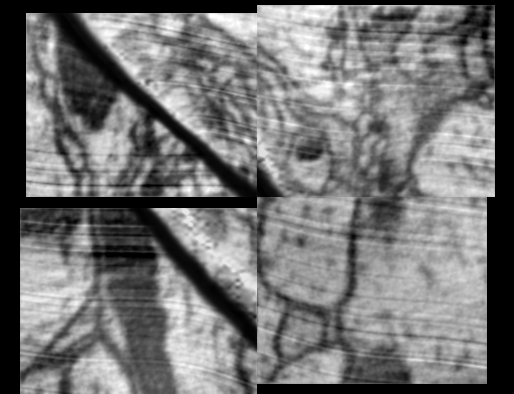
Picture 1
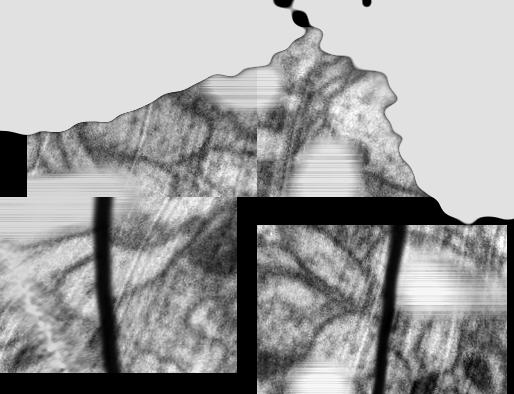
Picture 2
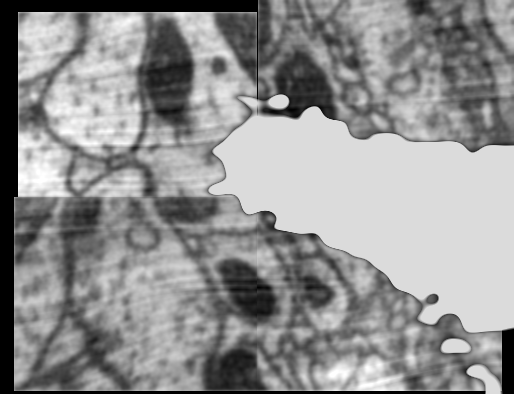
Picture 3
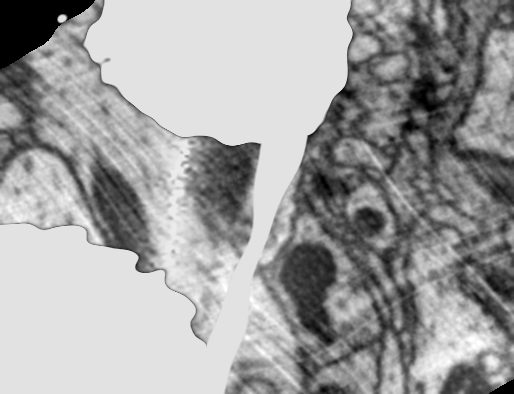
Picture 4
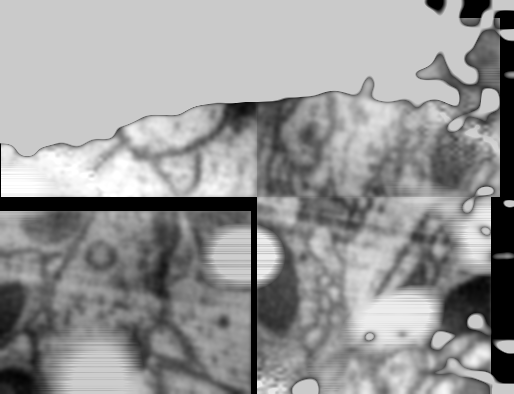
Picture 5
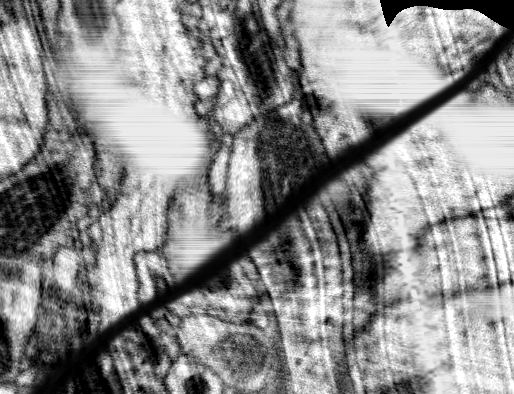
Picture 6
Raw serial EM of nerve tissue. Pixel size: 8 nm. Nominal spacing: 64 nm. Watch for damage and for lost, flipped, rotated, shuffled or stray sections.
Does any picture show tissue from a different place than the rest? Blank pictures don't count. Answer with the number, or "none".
2

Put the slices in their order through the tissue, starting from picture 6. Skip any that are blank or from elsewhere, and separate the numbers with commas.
6, 5, 3, 4, 1

